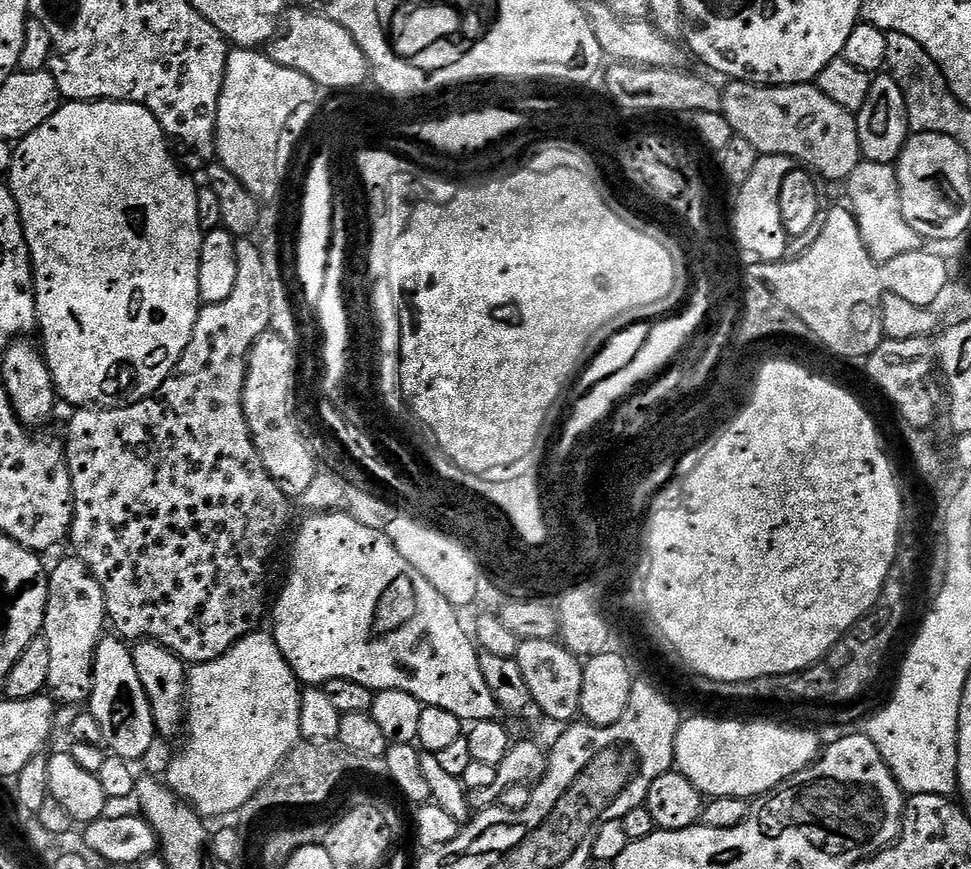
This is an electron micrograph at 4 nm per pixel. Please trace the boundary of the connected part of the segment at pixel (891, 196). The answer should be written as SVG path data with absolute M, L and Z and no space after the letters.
M864 160L849 174L846 187L848 187L847 203L856 216L862 242L868 248L873 260L883 262L918 248L921 243L920 235L910 230L910 222L902 218L898 178L893 165Z

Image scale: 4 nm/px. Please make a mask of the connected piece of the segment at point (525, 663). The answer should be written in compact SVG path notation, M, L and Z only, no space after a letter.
M559 639L521 640L516 645L514 659L518 662L518 670L522 670L522 678L526 678L526 686L530 686L530 694L534 694L534 702L538 702L541 713L552 720L572 722L580 716L584 664L579 655L576 657L560 643Z

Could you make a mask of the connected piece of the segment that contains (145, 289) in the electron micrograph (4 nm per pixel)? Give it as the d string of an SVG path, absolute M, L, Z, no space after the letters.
M93 100L91 102L61 103L60 109L49 120L42 122L42 126L38 126L38 130L34 130L29 136L25 136L23 140L15 145L12 154L12 165L8 171L6 183L10 191L12 191L12 196L16 199L16 205L20 211L20 221L24 227L24 237L28 243L28 252L32 256L32 283L36 289L36 323L38 325L38 337L40 336L41 342L44 343L44 346L42 345L42 355L52 375L56 395L63 403L65 400L66 403L72 404L71 406L103 406L105 408L137 404L139 400L144 400L146 397L156 393L162 386L162 382L166 382L168 375L176 369L176 363L179 362L180 355L184 353L190 338L194 334L196 319L202 307L200 291L198 290L198 262L200 261L200 251L202 250L205 232L199 226L197 185L192 185L191 178L184 175L188 174L186 174L183 167L178 166L177 161L174 159L170 141L158 126L154 114L150 114L150 110L146 110L141 104L130 104L127 100Z

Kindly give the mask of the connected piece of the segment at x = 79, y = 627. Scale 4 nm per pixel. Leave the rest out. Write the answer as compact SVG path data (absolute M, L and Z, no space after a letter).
M68 554L65 560L58 561L53 568L51 565L42 634L46 638L46 646L50 646L50 674L46 692L57 705L84 706L91 701L94 654L105 635L104 624L106 628L107 620L108 611L102 586L98 586L90 574L86 562L74 554Z

